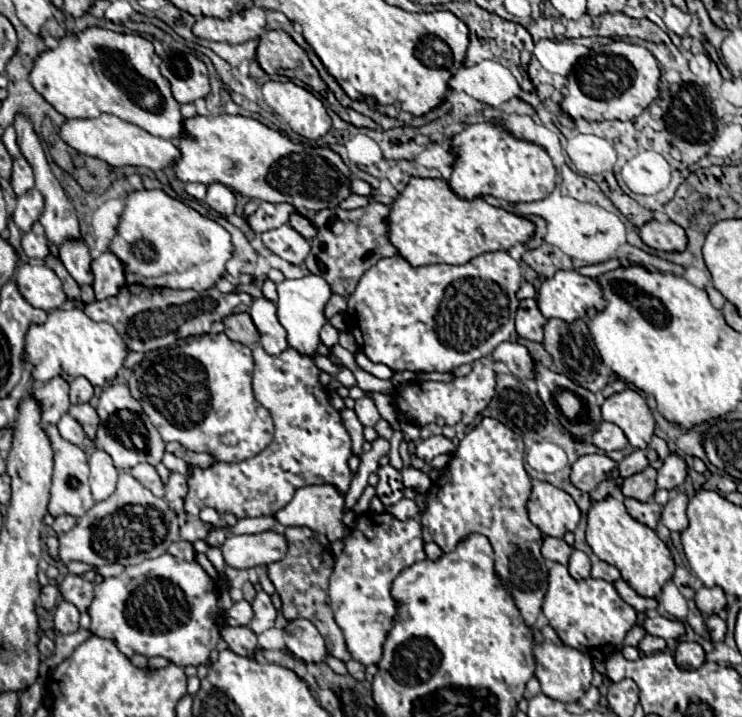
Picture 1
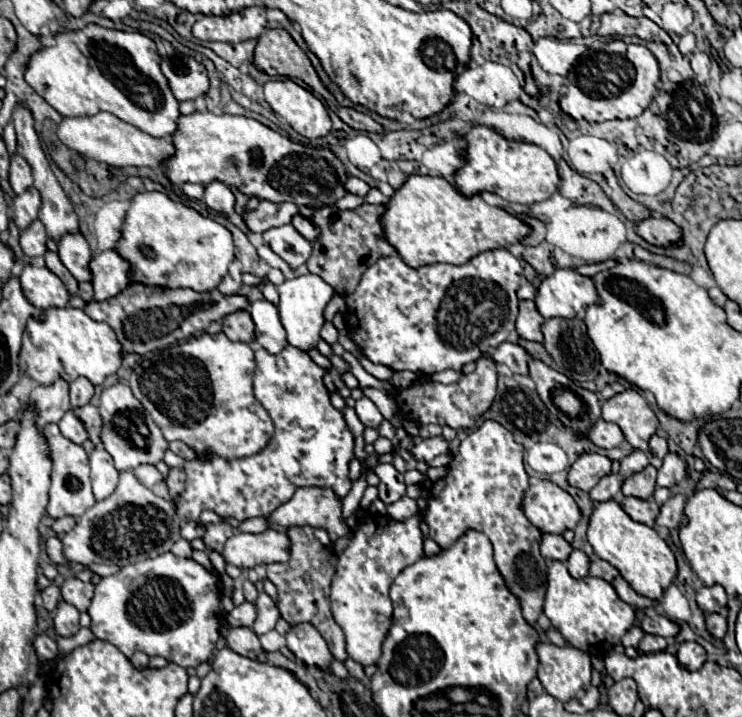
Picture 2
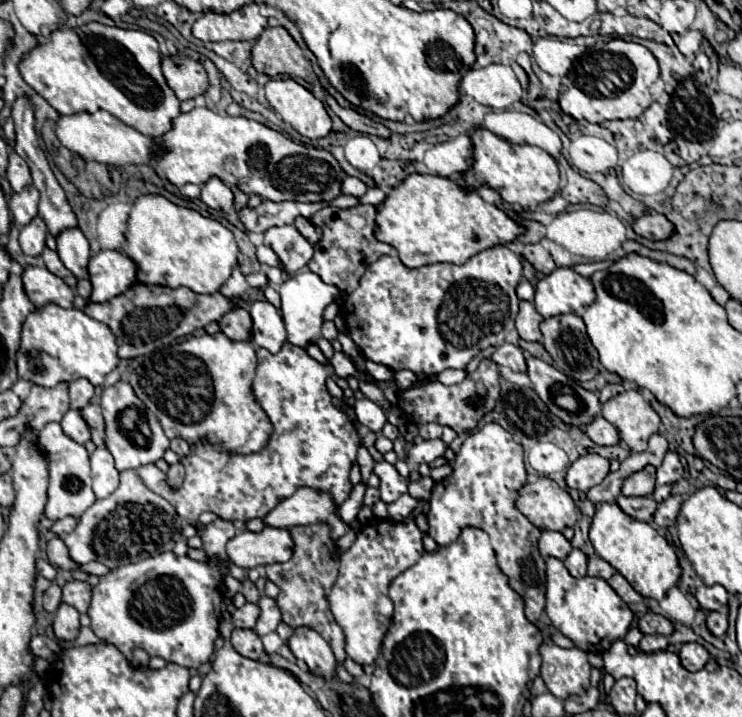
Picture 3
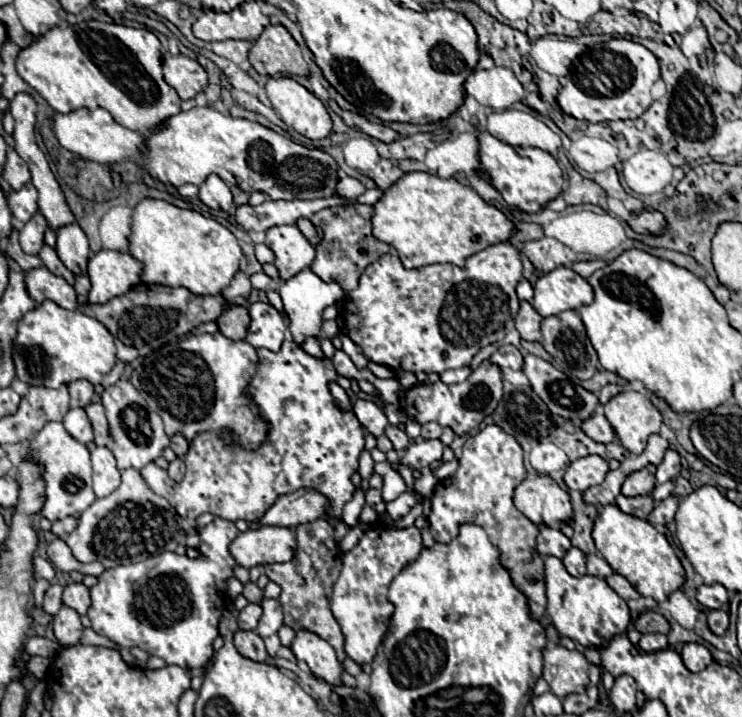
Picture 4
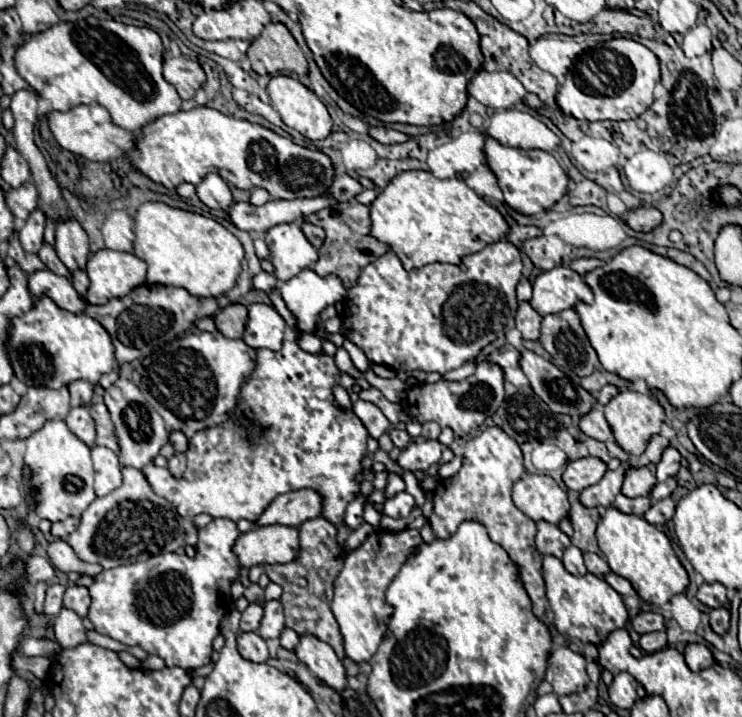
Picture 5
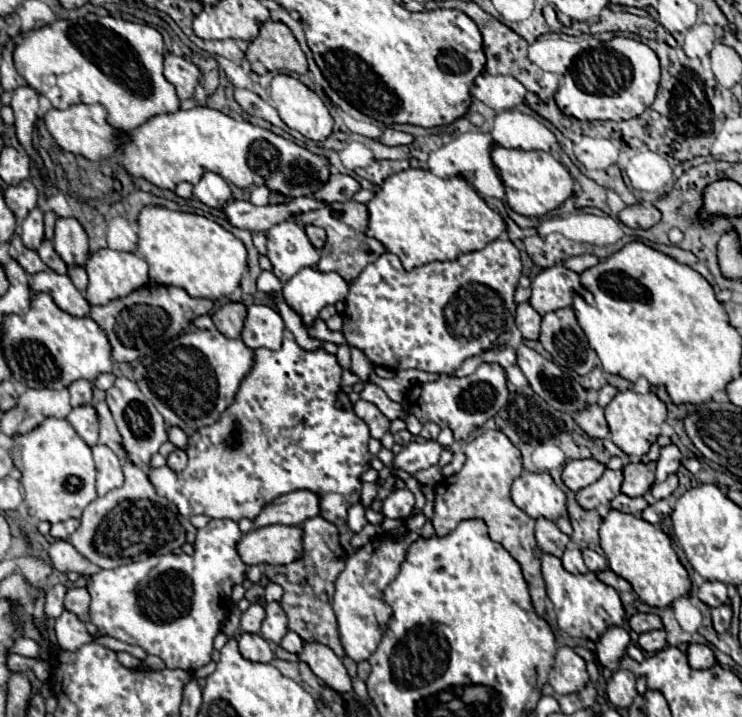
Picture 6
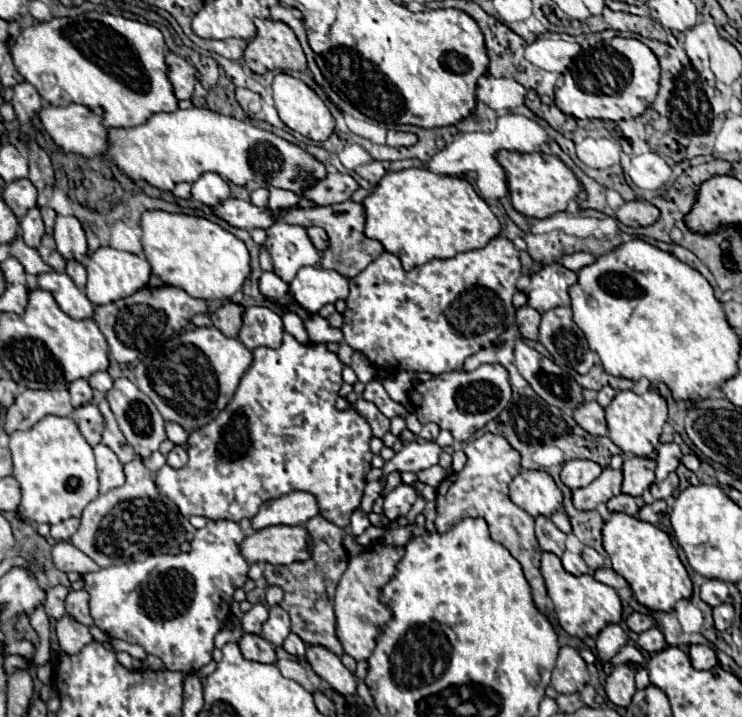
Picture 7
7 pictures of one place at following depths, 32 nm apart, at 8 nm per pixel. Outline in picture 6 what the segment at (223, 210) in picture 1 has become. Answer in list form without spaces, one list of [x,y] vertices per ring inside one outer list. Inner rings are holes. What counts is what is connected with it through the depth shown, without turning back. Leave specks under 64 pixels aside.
[[[206,172],[198,184],[194,184],[194,196],[210,208],[222,208],[230,198],[230,186],[214,172]]]

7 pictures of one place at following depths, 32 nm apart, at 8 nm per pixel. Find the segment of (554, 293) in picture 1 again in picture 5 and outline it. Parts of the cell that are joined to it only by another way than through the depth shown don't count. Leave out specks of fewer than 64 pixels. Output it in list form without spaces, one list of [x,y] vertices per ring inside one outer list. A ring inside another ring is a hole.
[[[556,266],[552,270],[536,276],[532,294],[532,308],[540,314],[556,314],[560,310],[572,308],[578,300],[590,304],[594,300],[590,288],[582,282],[582,276],[568,266]]]

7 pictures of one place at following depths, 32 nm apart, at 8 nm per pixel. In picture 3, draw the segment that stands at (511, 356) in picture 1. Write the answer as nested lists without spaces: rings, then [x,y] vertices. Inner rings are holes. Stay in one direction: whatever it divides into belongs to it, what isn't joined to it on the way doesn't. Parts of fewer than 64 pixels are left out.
[[[502,344],[496,348],[496,352],[492,354],[492,360],[498,366],[508,366],[514,372],[526,372],[526,362],[524,362],[524,354],[518,346],[514,344]]]

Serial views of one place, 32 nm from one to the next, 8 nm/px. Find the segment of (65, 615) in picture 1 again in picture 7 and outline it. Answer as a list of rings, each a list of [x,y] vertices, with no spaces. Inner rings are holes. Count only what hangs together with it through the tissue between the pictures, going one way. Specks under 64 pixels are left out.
[[[68,614],[58,620],[56,626],[56,634],[58,634],[58,644],[66,654],[76,654],[80,652],[86,644],[90,644],[94,638],[88,630],[88,626],[78,624],[74,618],[70,618]]]

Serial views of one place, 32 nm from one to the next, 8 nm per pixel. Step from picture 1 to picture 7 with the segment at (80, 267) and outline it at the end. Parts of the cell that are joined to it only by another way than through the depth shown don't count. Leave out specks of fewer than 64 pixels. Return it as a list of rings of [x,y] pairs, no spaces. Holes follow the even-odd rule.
[[[56,216],[54,224],[54,240],[58,246],[58,252],[70,260],[84,260],[86,258],[86,236],[84,230],[74,216]]]

